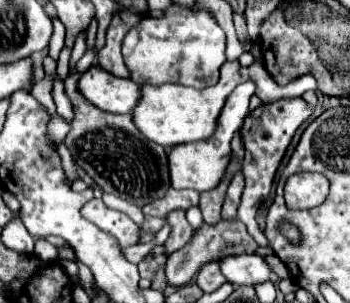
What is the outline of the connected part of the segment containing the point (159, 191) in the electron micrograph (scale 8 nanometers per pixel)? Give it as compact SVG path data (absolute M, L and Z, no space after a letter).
M69 71L69 77L65 79L65 93L69 95L75 109L75 119L65 143L75 157L75 163L83 167L105 193L119 195L121 199L135 203L137 207L165 197L167 189L171 187L167 149L143 137L143 133L133 125L131 115L103 113L101 109L91 105L77 89L79 77L81 75L77 71Z

